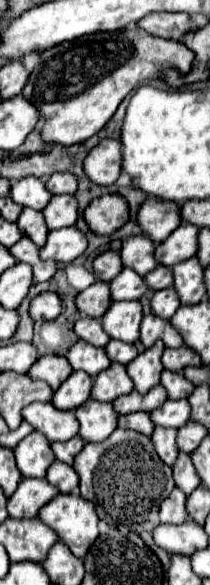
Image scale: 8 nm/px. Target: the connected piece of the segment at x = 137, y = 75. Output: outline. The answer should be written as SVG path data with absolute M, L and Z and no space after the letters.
M137 28L115 30L115 32L95 32L45 50L39 58L39 64L33 68L21 94L25 100L31 100L41 114L41 120L43 120L41 140L61 144L61 146L73 146L97 134L111 120L111 116L115 114L123 98L139 82L157 78L157 74L163 68L177 68L181 72L189 72L191 62L193 62L193 52L187 50L187 46L177 40L151 36L151 34L145 34L145 30L137 30Z

